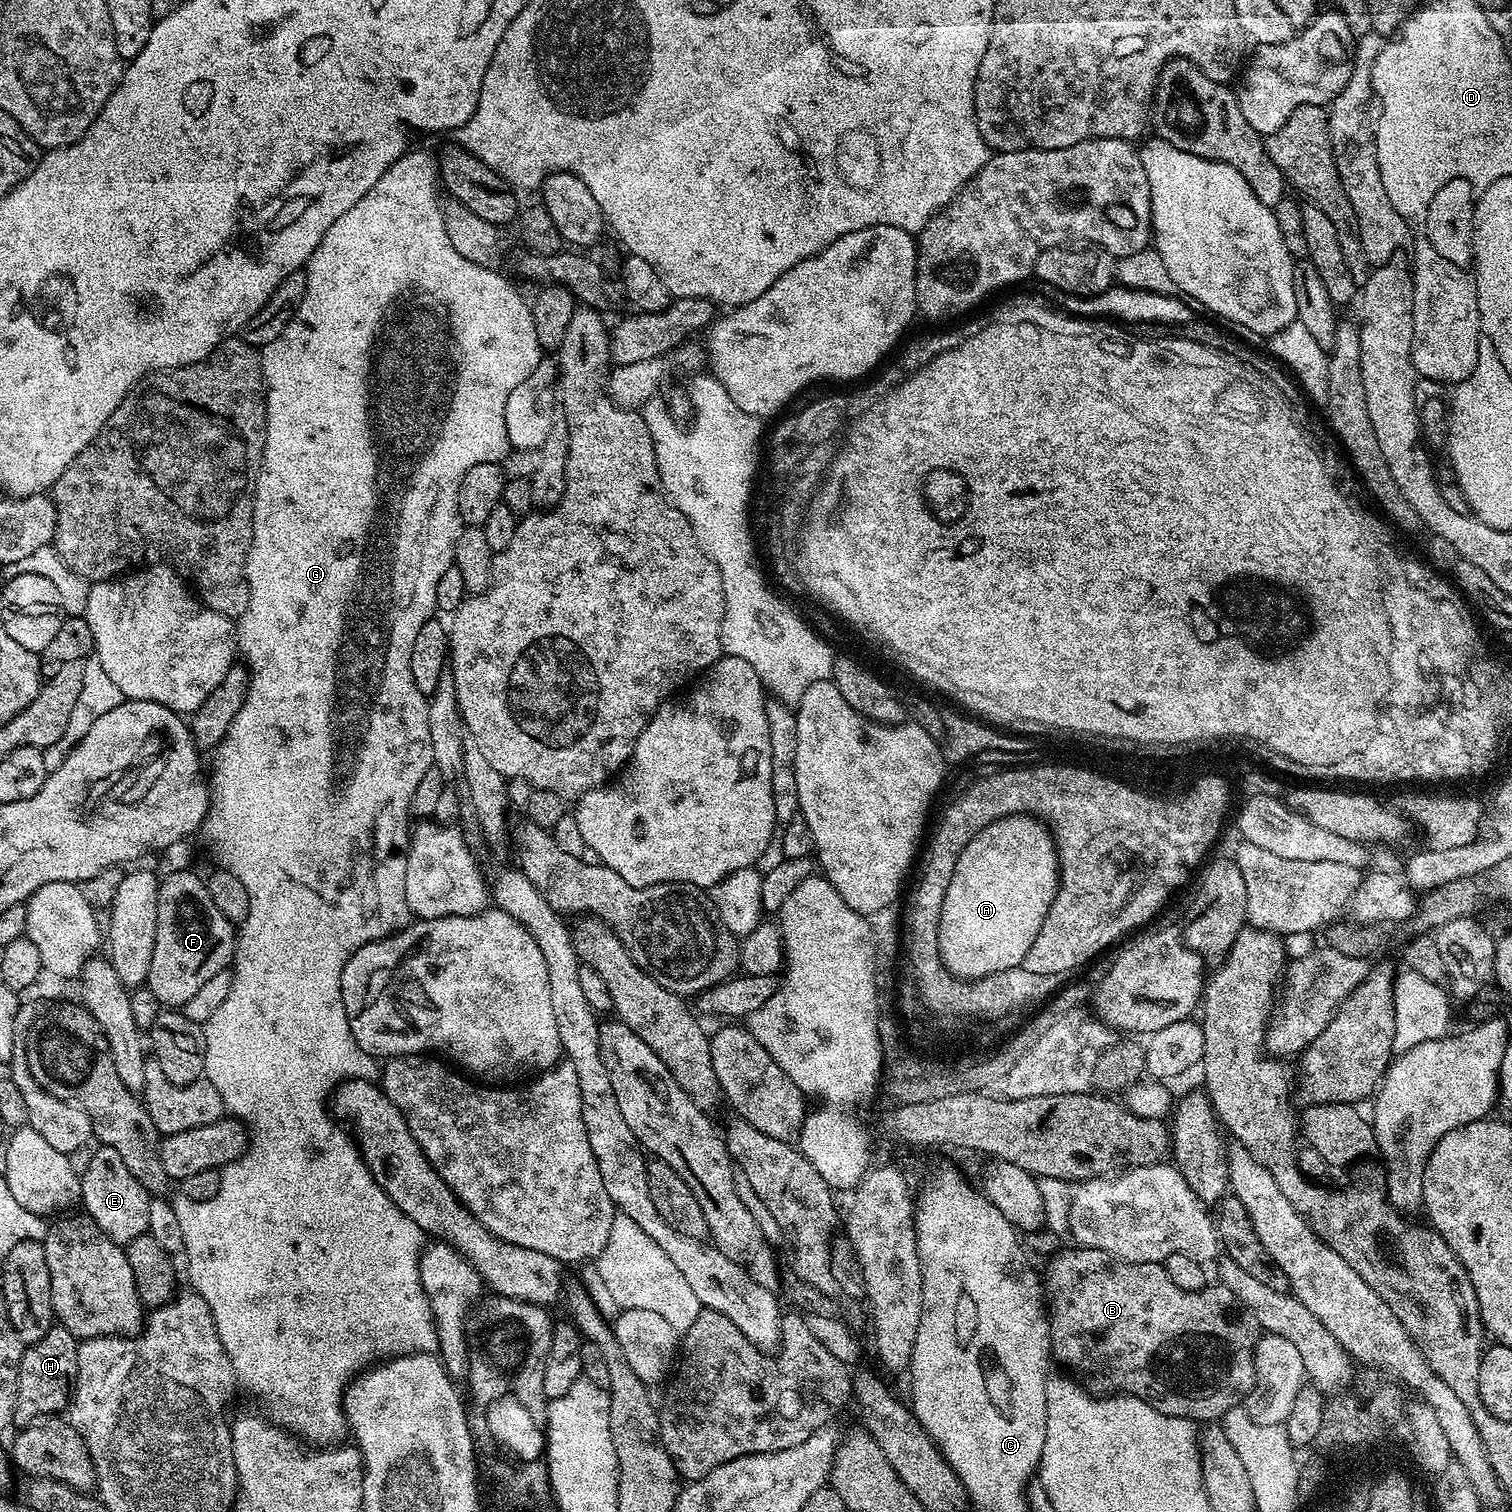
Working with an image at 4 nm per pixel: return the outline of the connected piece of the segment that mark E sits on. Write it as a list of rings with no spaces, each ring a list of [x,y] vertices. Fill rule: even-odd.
[[[103,1146],[95,1149],[90,1166],[80,1176],[80,1200],[90,1219],[121,1246],[127,1246],[131,1240],[148,1232],[150,1193],[141,1186],[138,1178],[134,1178],[134,1174],[130,1174],[118,1150]]]

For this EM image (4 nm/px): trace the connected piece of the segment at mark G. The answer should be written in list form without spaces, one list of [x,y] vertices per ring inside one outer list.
[[[409,150],[404,153],[403,158],[394,162],[374,186],[366,194],[362,194],[361,200],[354,202],[330,230],[322,237],[322,242],[318,242],[318,250],[308,259],[306,265],[306,294],[302,298],[302,306],[294,314],[294,318],[274,338],[274,342],[264,345],[260,352],[260,365],[264,371],[264,386],[267,389],[268,413],[266,414],[266,438],[264,439],[264,456],[260,459],[260,470],[256,473],[256,493],[254,494],[254,506],[252,507],[252,545],[246,558],[246,578],[250,586],[250,606],[246,606],[246,614],[238,618],[238,627],[236,628],[236,643],[238,645],[239,655],[246,665],[250,675],[248,677],[248,693],[246,702],[242,710],[238,710],[238,718],[230,722],[230,730],[226,730],[226,738],[222,738],[220,743],[214,749],[216,757],[212,760],[212,772],[210,768],[210,799],[208,802],[208,813],[202,825],[202,836],[205,836],[210,843],[216,844],[216,854],[220,858],[219,863],[233,872],[240,879],[242,886],[246,886],[246,894],[250,894],[250,914],[246,914],[246,922],[238,926],[238,935],[236,937],[236,954],[234,957],[234,975],[235,980],[230,986],[230,994],[222,1002],[210,1020],[204,1025],[206,1034],[206,1066],[204,1067],[204,1076],[222,1094],[224,1111],[229,1117],[235,1118],[245,1125],[250,1133],[250,1143],[244,1149],[242,1155],[229,1164],[225,1164],[219,1169],[220,1185],[218,1194],[214,1198],[206,1198],[206,1202],[194,1202],[190,1198],[179,1194],[171,1197],[170,1203],[174,1213],[178,1216],[178,1223],[182,1230],[182,1242],[184,1249],[183,1258],[188,1259],[188,1280],[191,1291],[197,1292],[202,1298],[206,1298],[206,1306],[210,1306],[210,1314],[214,1318],[214,1326],[218,1330],[218,1338],[230,1358],[230,1366],[234,1370],[239,1387],[245,1388],[252,1396],[257,1396],[264,1403],[263,1411],[269,1420],[274,1424],[281,1425],[285,1430],[292,1433],[293,1436],[299,1436],[301,1440],[312,1446],[336,1446],[341,1443],[343,1436],[349,1435],[348,1419],[344,1417],[344,1389],[348,1387],[350,1381],[361,1370],[367,1369],[377,1358],[391,1358],[393,1356],[406,1356],[410,1352],[427,1352],[435,1353],[439,1349],[438,1334],[436,1333],[436,1319],[430,1310],[428,1295],[424,1293],[424,1287],[420,1281],[420,1253],[426,1247],[426,1233],[416,1225],[402,1210],[398,1210],[396,1203],[378,1186],[374,1174],[366,1166],[364,1155],[356,1147],[356,1141],[350,1135],[347,1127],[341,1126],[334,1119],[330,1108],[329,1100],[336,1090],[337,1084],[342,1084],[346,1080],[353,1078],[372,1078],[375,1072],[378,1072],[377,1057],[366,1054],[362,1046],[354,1038],[350,1030],[350,1022],[346,1014],[346,1006],[342,1002],[342,974],[346,962],[353,956],[363,944],[369,944],[375,940],[383,940],[384,937],[398,932],[402,928],[407,928],[410,923],[410,913],[408,911],[408,902],[406,900],[406,858],[408,857],[408,846],[410,843],[410,813],[412,811],[412,799],[414,790],[418,782],[422,782],[422,774],[426,774],[428,768],[433,767],[432,747],[430,746],[430,718],[428,717],[429,697],[414,686],[414,674],[410,674],[410,648],[414,646],[414,637],[418,630],[426,621],[433,619],[436,607],[436,593],[438,580],[446,570],[453,565],[454,546],[458,542],[458,534],[465,528],[465,523],[460,519],[458,514],[458,486],[462,486],[462,478],[466,470],[473,462],[481,460],[491,460],[493,462],[503,461],[504,448],[506,449],[506,437],[504,434],[504,415],[506,414],[506,398],[510,398],[510,393],[514,386],[518,386],[528,377],[531,372],[536,371],[536,367],[542,363],[542,349],[538,342],[538,330],[534,330],[534,318],[529,301],[524,301],[524,296],[500,274],[490,274],[487,268],[477,268],[464,260],[454,246],[450,246],[450,238],[446,234],[446,222],[444,221],[444,206],[442,203],[442,192],[438,187],[437,157],[431,156],[428,152],[416,152]]]

